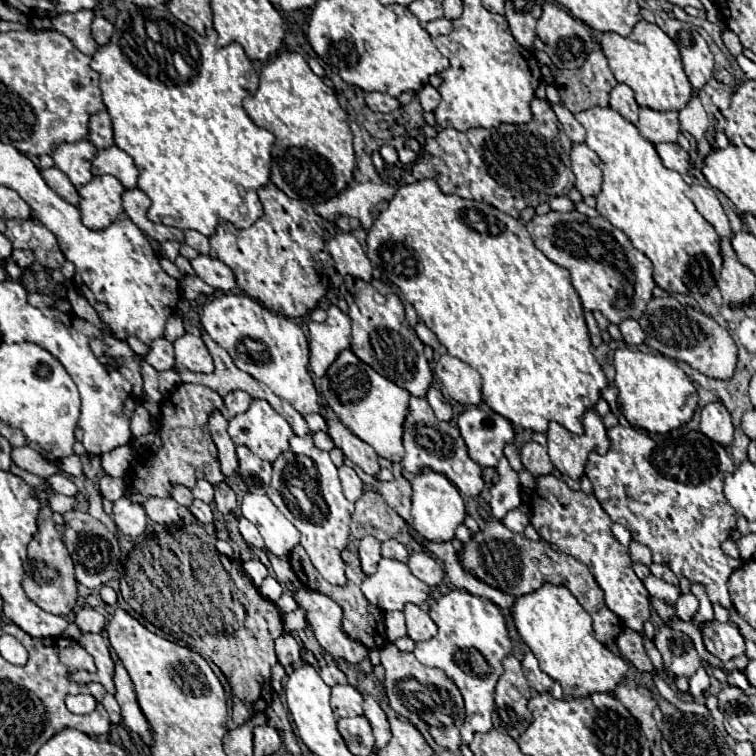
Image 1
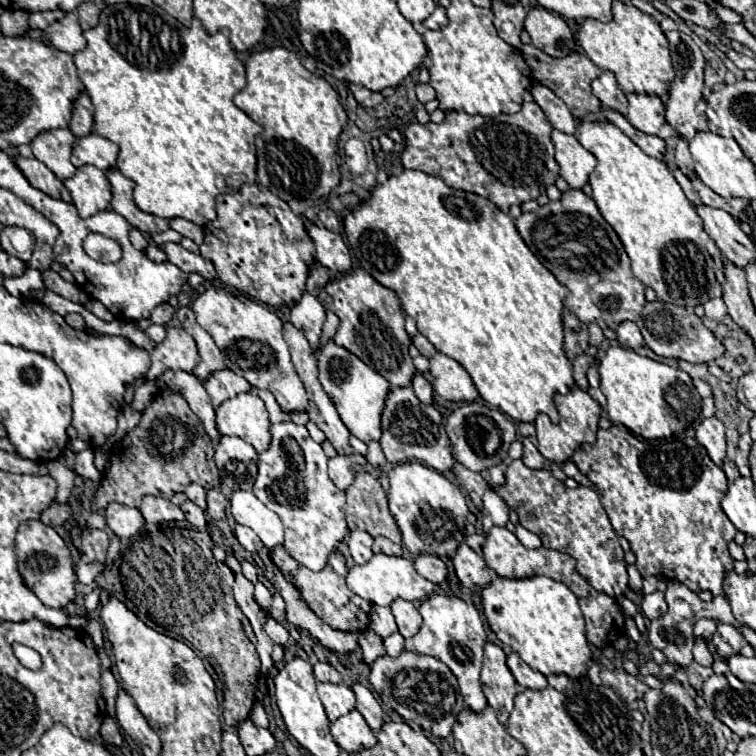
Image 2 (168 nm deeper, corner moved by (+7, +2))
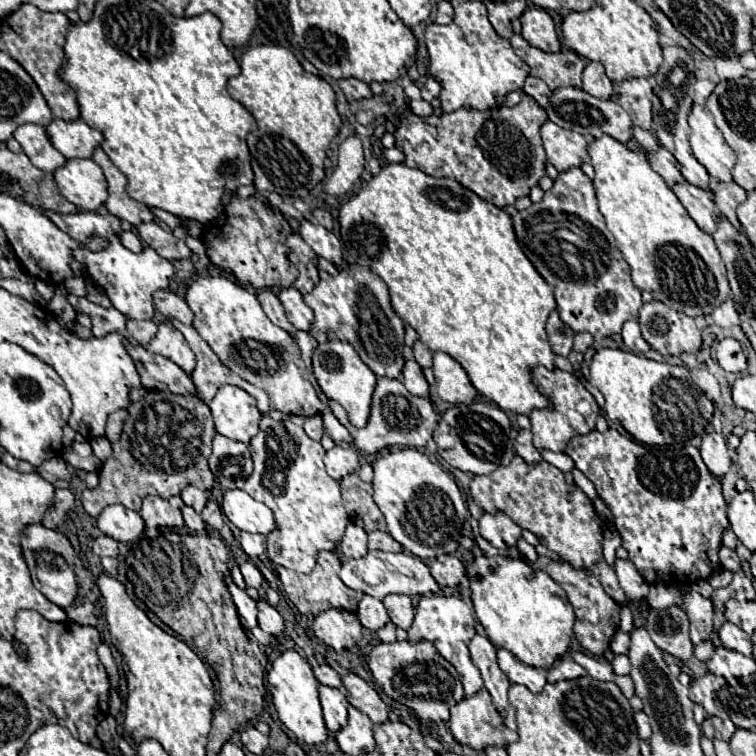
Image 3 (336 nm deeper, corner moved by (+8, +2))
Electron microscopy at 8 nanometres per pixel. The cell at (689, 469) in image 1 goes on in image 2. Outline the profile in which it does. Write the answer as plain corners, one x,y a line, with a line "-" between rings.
612,424
608,430
598,430
596,444
582,444
572,462
594,484
596,494
610,518
616,534
624,536
636,554
636,568
642,576
660,576
678,580
692,592
710,590
714,596
722,594
722,580
734,568
734,558
728,554
728,542
738,532
724,516
720,500
728,490
726,474
712,462
706,448
692,436
672,436
662,440
644,440
634,436
628,428

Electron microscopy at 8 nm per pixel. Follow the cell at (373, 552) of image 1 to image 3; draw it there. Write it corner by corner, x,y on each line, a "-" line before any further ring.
349,522
341,540
341,550
347,558
363,558
367,554
367,534
361,526

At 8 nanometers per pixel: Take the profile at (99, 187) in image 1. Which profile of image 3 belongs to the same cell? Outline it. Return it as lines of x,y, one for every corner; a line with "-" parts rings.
71,158
53,172
59,192
81,210
97,210
107,200
103,170
91,158

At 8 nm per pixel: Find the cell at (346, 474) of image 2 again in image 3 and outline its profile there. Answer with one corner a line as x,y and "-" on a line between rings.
335,446
325,454
325,468
327,474
335,480
341,480
347,474
353,474
359,470
359,456
355,448
341,448

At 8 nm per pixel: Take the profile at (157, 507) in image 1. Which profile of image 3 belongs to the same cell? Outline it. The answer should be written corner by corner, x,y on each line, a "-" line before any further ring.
145,496
143,498
141,518
145,520
144,534
148,539
158,537
160,535
160,528
163,528
163,526
167,526
167,528
183,526
181,512
179,510
173,510
169,506
169,502
163,500
163,498
159,498
159,496

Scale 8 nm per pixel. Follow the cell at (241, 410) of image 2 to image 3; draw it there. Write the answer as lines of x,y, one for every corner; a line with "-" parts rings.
225,384
209,402
215,430
231,440
249,444
259,432
261,412
255,406
255,398
245,390

